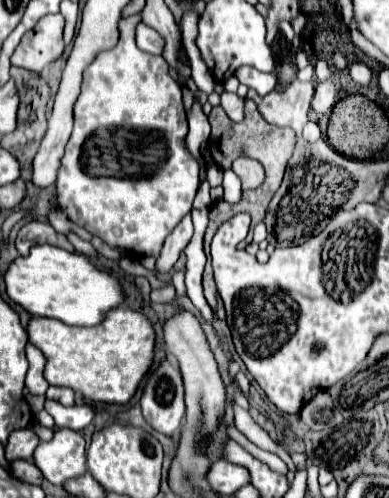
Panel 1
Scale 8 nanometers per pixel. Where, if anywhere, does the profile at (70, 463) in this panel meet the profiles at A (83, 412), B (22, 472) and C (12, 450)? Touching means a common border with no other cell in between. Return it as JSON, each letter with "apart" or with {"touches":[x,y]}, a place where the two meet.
{"A":{"touches":[69,428]},"B":{"touches":[38,469]},"C":{"touches":[34,450]}}

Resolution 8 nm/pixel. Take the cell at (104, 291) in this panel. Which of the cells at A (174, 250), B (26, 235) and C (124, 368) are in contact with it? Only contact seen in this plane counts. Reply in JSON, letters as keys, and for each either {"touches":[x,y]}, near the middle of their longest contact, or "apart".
{"A":"apart","B":{"touches":[50,245]},"C":{"touches":[78,325]}}

